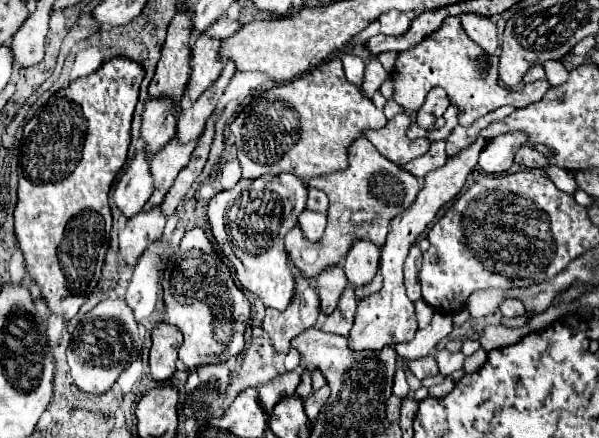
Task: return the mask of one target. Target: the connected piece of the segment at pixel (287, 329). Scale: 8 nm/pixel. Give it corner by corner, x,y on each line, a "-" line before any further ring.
288,260
288,264
290,264
290,270
296,280
294,296
292,296
288,308
282,312
268,308
266,318
262,322
262,328
270,336
274,350
282,352
282,354
286,354
290,350
292,338
302,334
306,328
314,326
318,322
318,316
322,314
320,296
318,296
316,288
310,284
310,278
306,278
294,266
292,260

